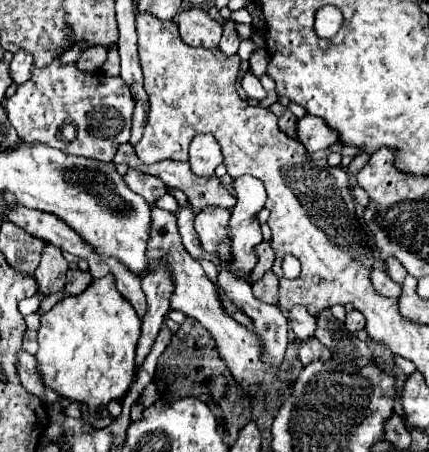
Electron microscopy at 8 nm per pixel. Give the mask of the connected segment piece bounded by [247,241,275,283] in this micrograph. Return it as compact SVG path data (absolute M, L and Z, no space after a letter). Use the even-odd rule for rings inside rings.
M263 241L263 243L257 247L257 255L259 255L259 261L257 261L253 273L251 273L249 279L247 279L249 283L253 283L253 281L259 279L265 271L269 271L271 265L273 265L273 261L275 261L275 251L273 251L273 247L271 247L267 241Z

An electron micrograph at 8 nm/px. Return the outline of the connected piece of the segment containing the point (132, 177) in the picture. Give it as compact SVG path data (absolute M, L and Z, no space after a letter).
M129 169L123 179L125 179L127 187L133 189L137 195L145 197L149 205L155 205L155 201L167 193L167 191L165 191L167 187L163 185L163 181L161 181L159 177L143 175L143 173L135 171L135 169Z

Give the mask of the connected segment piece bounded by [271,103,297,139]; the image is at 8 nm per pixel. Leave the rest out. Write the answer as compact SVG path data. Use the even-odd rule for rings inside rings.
M275 103L275 105L271 105L271 111L279 117L279 129L285 135L297 139L297 117L289 111L289 107L283 107L281 103Z

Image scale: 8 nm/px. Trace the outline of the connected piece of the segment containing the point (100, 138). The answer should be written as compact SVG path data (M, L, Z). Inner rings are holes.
M55 59L49 67L31 71L31 79L19 85L15 95L7 99L5 111L21 141L43 143L67 155L109 163L117 147L129 141L133 99L121 77L81 73L75 65L63 67Z

